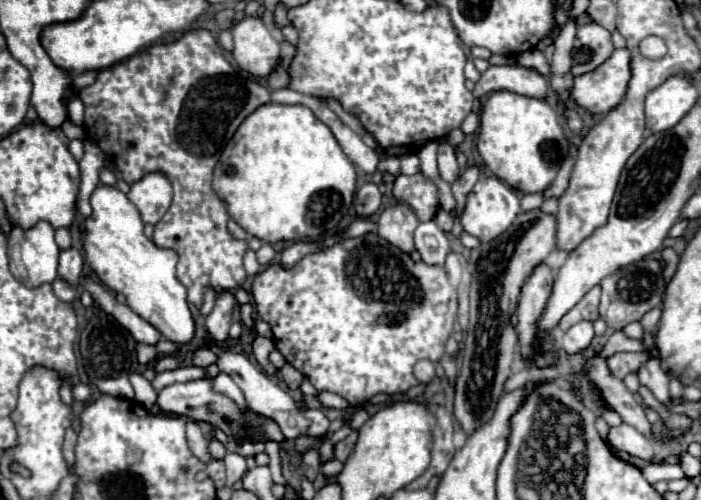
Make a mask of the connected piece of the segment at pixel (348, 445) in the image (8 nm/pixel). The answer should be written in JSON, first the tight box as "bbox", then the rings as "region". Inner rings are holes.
{"bbox":[336,431,356,461],"region":[[[356,431],[350,433],[346,439],[342,439],[342,441],[336,443],[336,459],[338,459],[338,461],[344,461],[344,459],[350,455],[354,443],[356,443]]]}

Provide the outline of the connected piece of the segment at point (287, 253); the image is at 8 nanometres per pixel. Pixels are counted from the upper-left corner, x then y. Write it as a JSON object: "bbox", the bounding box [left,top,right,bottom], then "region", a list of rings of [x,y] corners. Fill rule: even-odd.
{"bbox":[280,241,318,269],"region":[[[318,241],[294,243],[294,245],[290,245],[288,249],[284,249],[284,251],[280,253],[280,265],[282,265],[284,269],[292,269],[304,255],[314,253],[314,251],[318,251]]]}

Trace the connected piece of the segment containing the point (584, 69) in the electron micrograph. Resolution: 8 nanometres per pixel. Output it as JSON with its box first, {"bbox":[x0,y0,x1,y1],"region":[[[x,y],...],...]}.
{"bbox":[572,23,614,75],"region":[[[598,23],[578,27],[578,35],[572,49],[572,73],[584,75],[600,67],[614,51],[610,31]]]}

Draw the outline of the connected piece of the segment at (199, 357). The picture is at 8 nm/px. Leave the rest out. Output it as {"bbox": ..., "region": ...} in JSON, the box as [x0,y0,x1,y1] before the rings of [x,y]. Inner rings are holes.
{"bbox":[194,349,218,369],"region":[[[198,349],[194,353],[194,365],[204,367],[204,369],[210,367],[210,365],[214,365],[216,359],[218,359],[218,353],[212,353],[212,349]]]}

